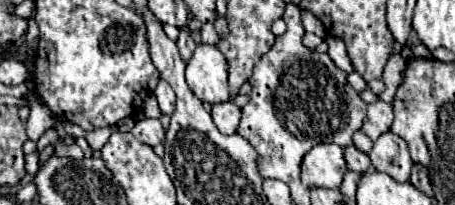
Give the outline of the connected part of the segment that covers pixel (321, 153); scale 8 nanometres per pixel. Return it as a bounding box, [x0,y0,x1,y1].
[301,144,345,188]

